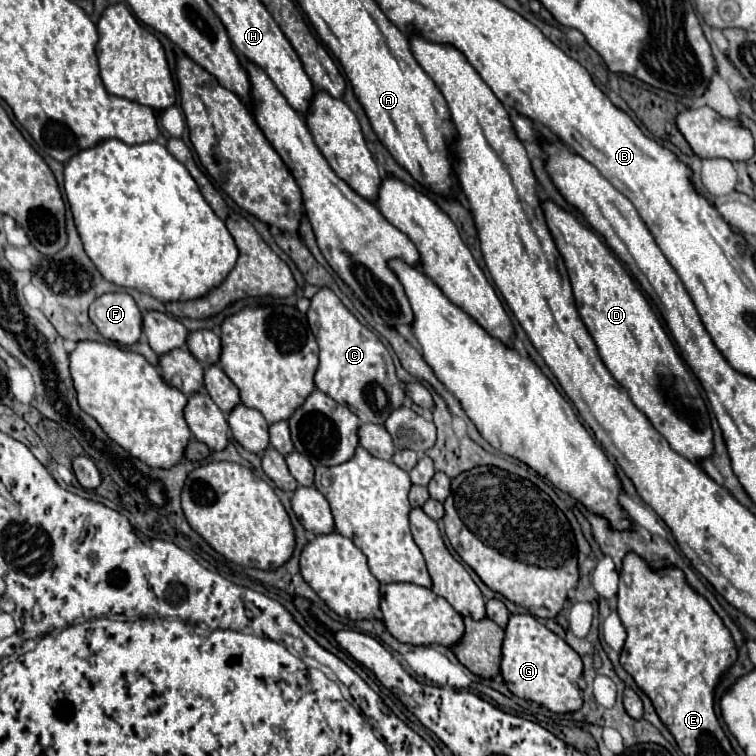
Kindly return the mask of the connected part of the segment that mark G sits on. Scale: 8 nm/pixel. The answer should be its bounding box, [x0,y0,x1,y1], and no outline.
[501,614,583,712]

